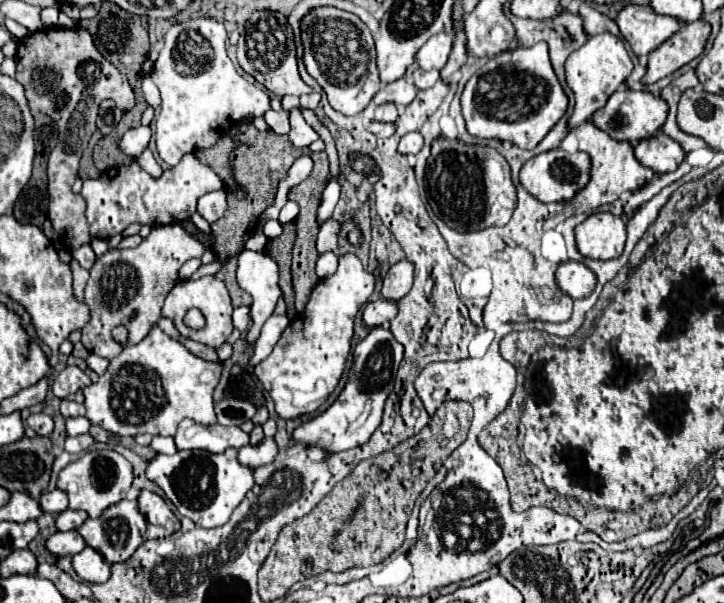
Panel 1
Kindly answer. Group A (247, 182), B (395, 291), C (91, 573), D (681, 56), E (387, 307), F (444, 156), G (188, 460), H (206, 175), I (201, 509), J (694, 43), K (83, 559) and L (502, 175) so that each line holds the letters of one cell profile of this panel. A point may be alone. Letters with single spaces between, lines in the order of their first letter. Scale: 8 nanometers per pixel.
A
B
C K
D J
E
F L
G I
H

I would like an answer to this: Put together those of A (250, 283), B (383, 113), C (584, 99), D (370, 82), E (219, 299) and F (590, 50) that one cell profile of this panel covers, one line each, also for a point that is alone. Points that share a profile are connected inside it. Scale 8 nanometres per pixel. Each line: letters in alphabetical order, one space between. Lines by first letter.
A
B
C F
D
E

